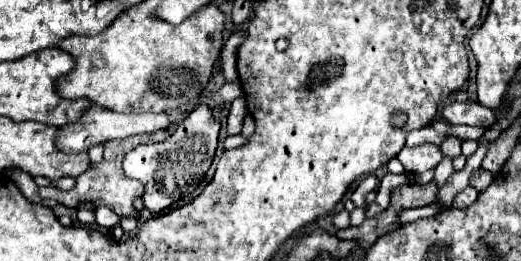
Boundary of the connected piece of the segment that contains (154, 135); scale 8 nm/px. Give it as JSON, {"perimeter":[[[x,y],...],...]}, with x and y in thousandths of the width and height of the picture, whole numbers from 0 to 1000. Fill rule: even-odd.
{"perimeter":[[[305,498],[305,506],[290,506],[290,513],[263,513],[263,521],[251,521],[251,529],[240,529],[240,536],[205,536],[198,559],[202,559],[202,590],[198,590],[198,613],[182,636],[175,636],[167,659],[159,659],[155,674],[148,674],[144,690],[144,713],[132,728],[132,736],[121,736],[121,728],[109,728],[102,713],[86,713],[86,720],[75,720],[75,743],[79,759],[102,759],[109,766],[113,782],[129,789],[129,797],[140,797],[140,805],[182,805],[190,797],[194,782],[198,789],[209,789],[217,812],[225,812],[228,828],[255,828],[255,835],[267,835],[267,820],[259,812],[255,797],[255,766],[274,751],[274,705],[267,690],[255,690],[255,682],[244,682],[232,651],[232,605],[255,575],[259,559],[267,552],[290,552],[290,544],[313,544],[317,529],[324,529],[324,506],[321,498]]]}

